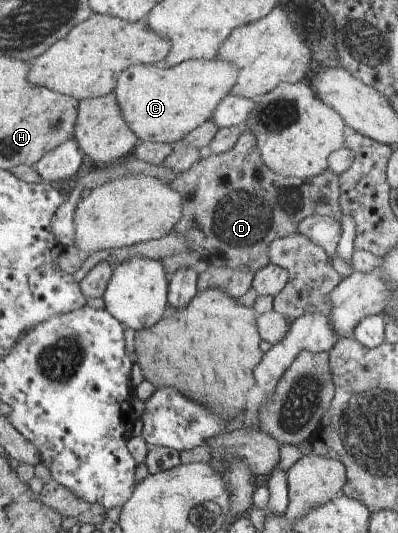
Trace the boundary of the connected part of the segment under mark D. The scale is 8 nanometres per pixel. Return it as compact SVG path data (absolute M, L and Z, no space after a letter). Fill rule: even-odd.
M252 129L244 130L232 150L212 153L172 180L171 185L183 195L183 218L175 232L186 235L192 250L214 265L252 250L258 250L254 252L258 258L277 238L298 232L305 218L343 212L341 174L328 169L312 178L279 175L264 162Z

